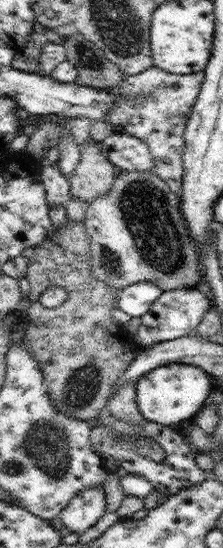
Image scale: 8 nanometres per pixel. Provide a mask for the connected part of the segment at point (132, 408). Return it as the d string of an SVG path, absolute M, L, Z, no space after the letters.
M129 381L123 384L108 401L107 409L120 422L127 422L138 426L146 419L140 414L138 403L136 402L136 383Z

